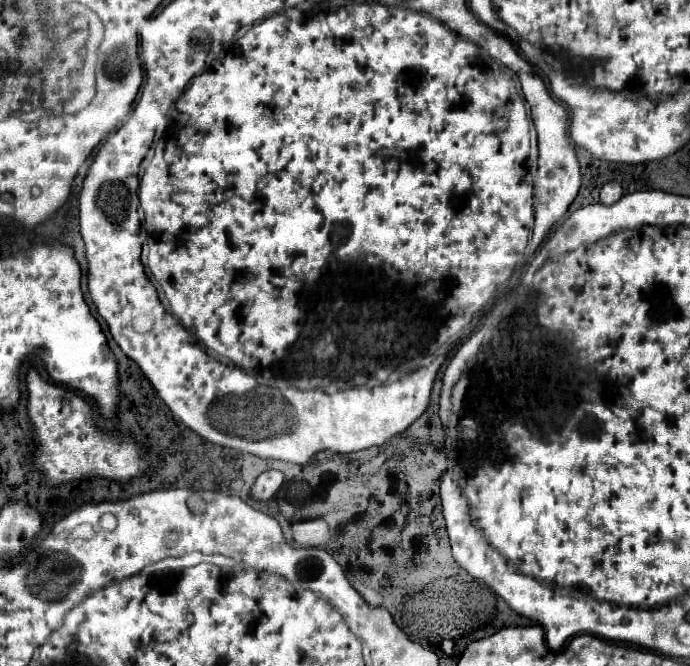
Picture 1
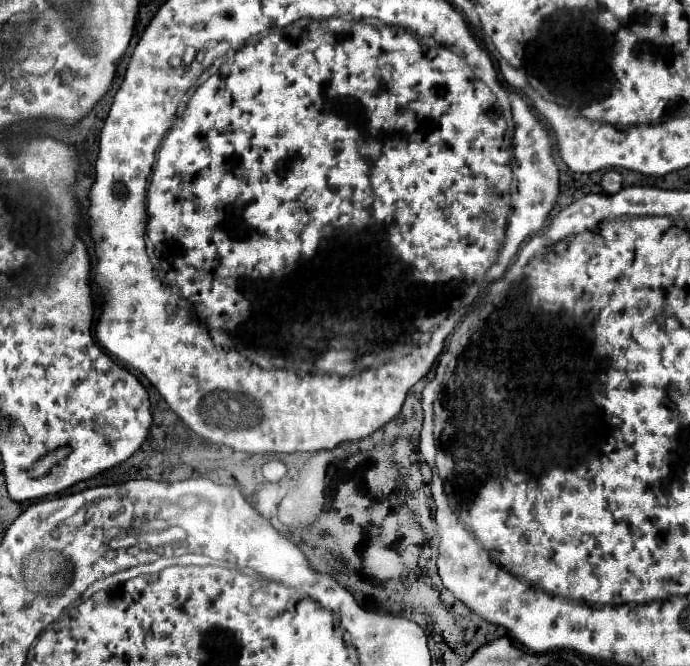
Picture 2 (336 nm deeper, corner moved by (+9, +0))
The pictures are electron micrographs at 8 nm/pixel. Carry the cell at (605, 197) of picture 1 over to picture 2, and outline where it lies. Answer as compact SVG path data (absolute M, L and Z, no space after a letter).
M607 171L601 179L601 187L605 193L615 193L621 189L621 175L617 171Z

